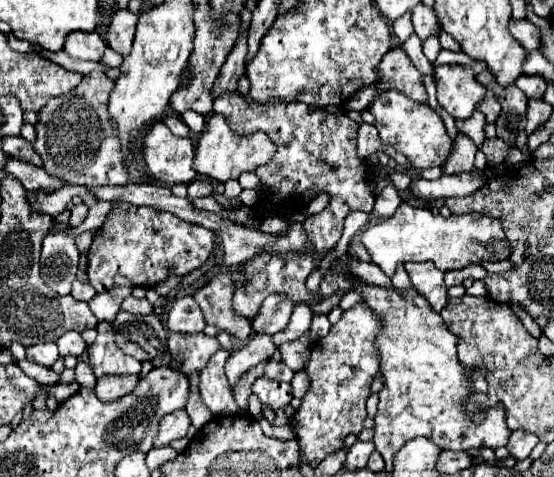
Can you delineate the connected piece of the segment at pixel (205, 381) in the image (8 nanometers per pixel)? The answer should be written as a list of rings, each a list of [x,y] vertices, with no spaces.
[[[218,350],[210,362],[206,364],[206,368],[200,372],[200,384],[198,384],[198,390],[200,390],[200,398],[204,400],[204,404],[208,406],[208,410],[212,414],[244,414],[249,416],[249,412],[242,412],[238,408],[238,404],[234,402],[234,396],[230,392],[230,386],[226,382],[226,376],[224,376],[224,362],[230,354],[226,350]]]

